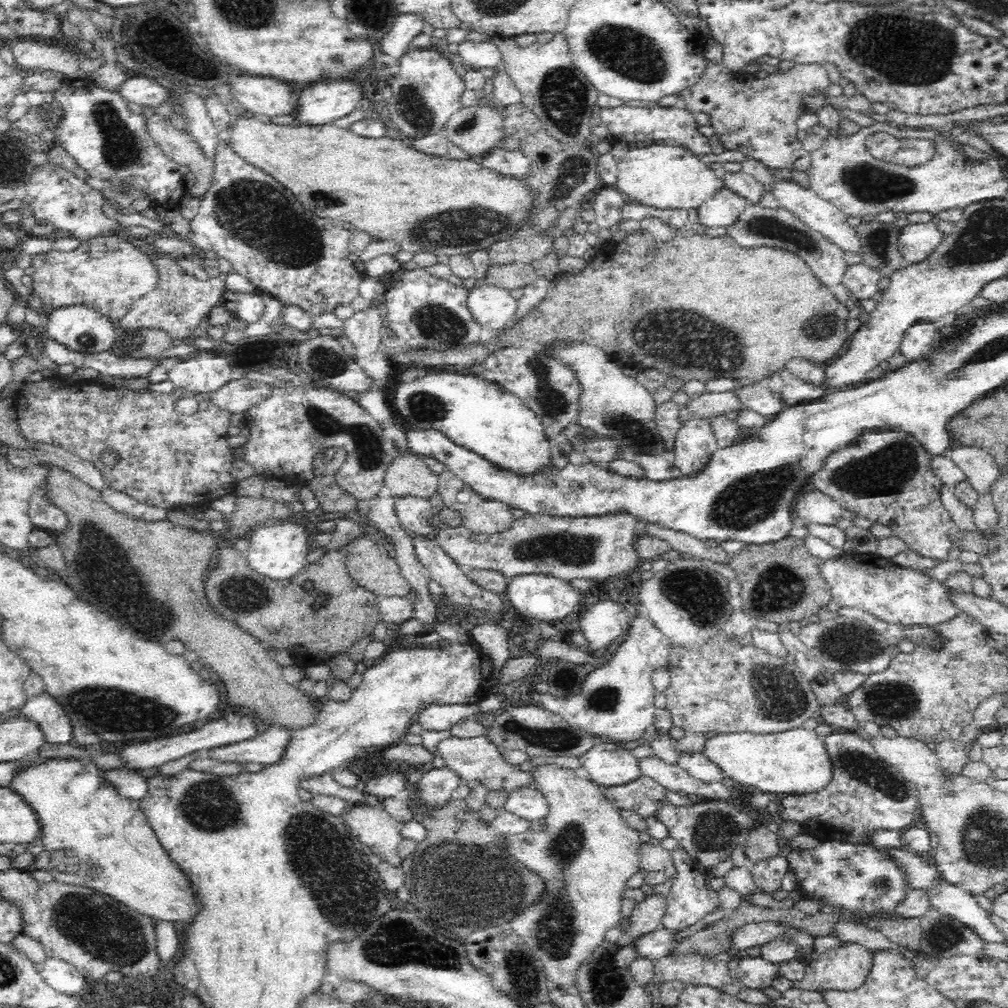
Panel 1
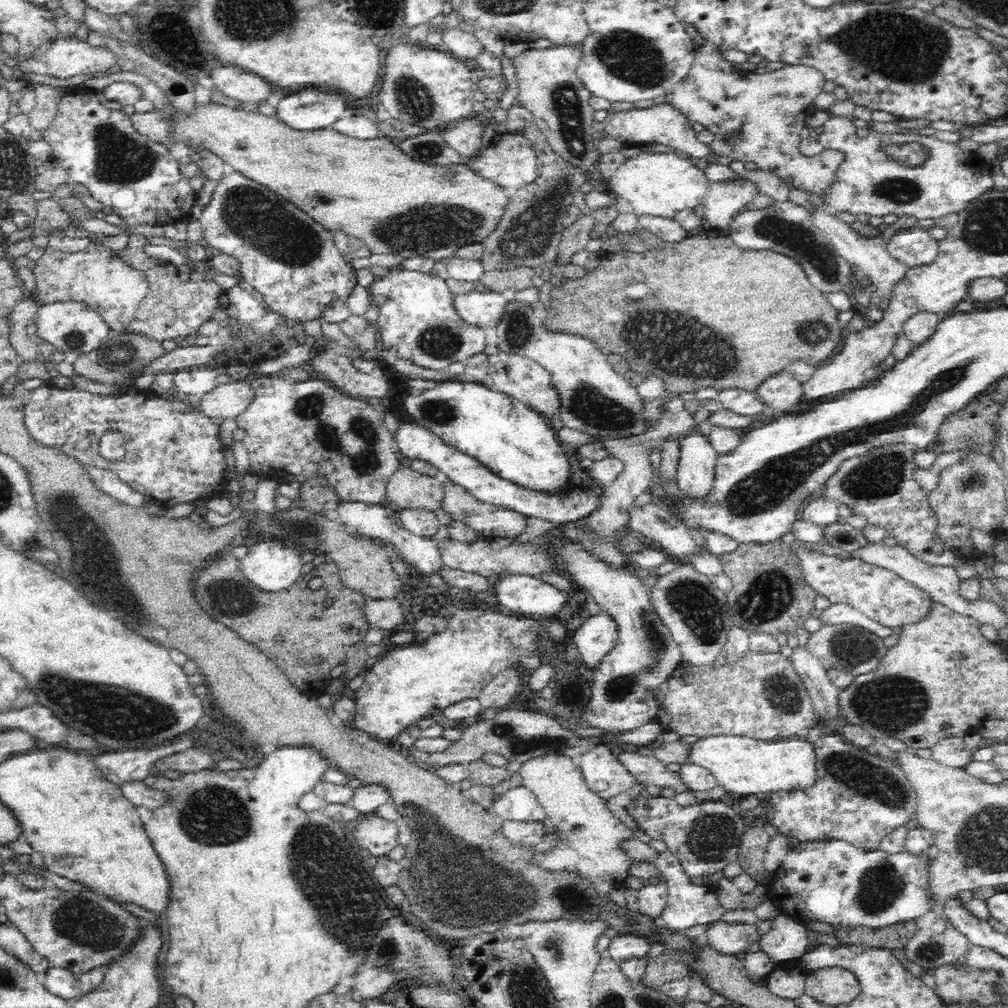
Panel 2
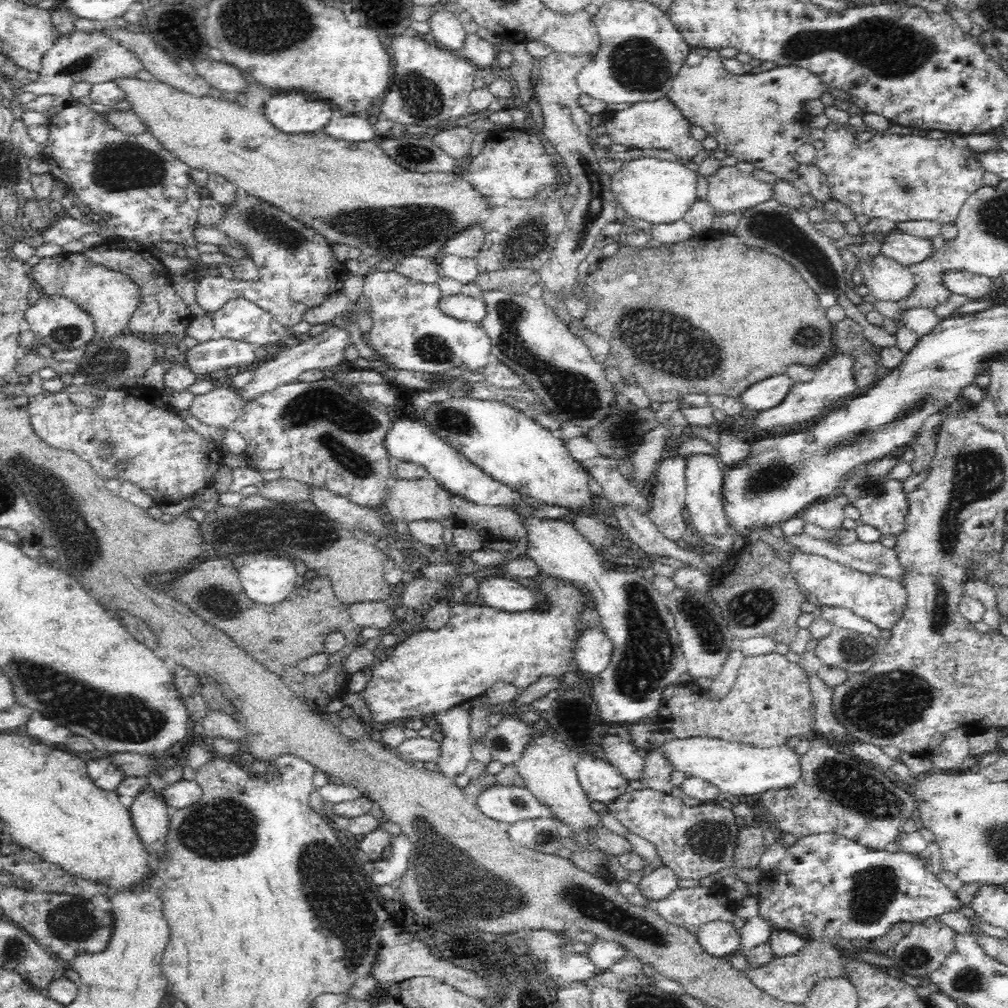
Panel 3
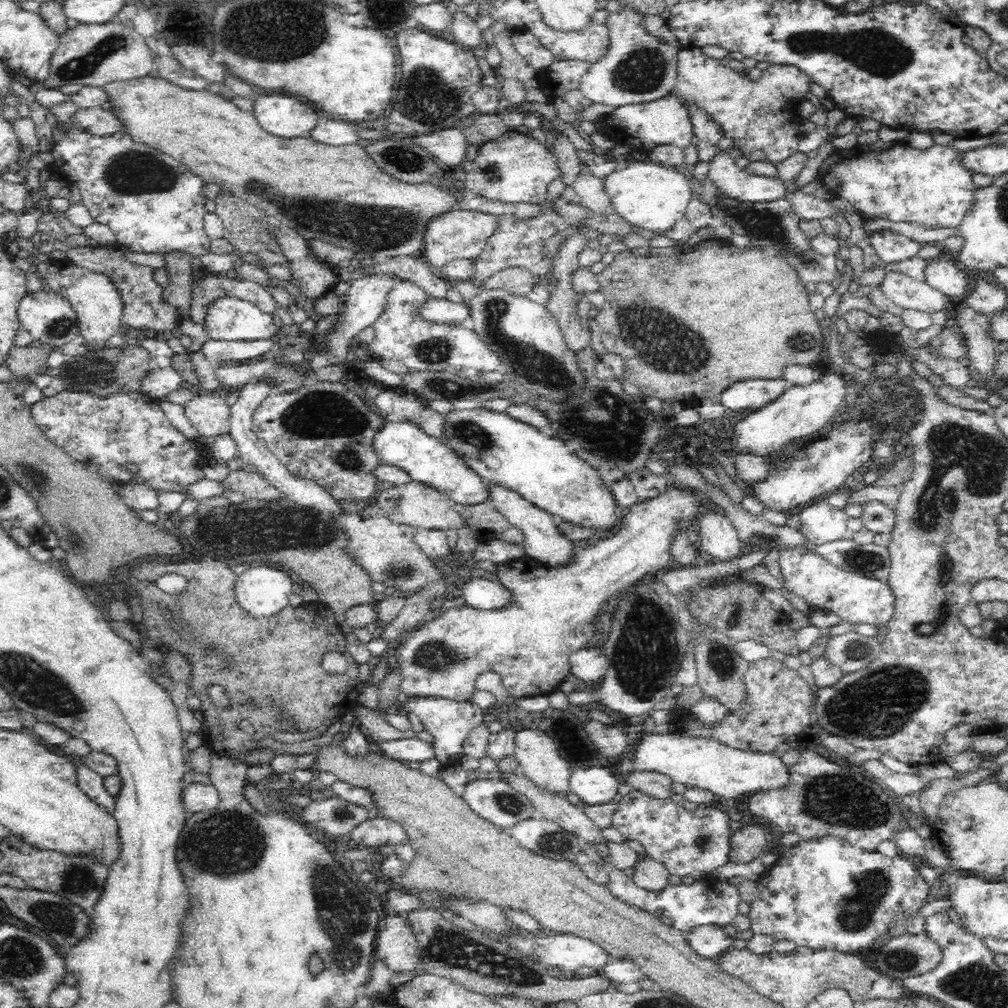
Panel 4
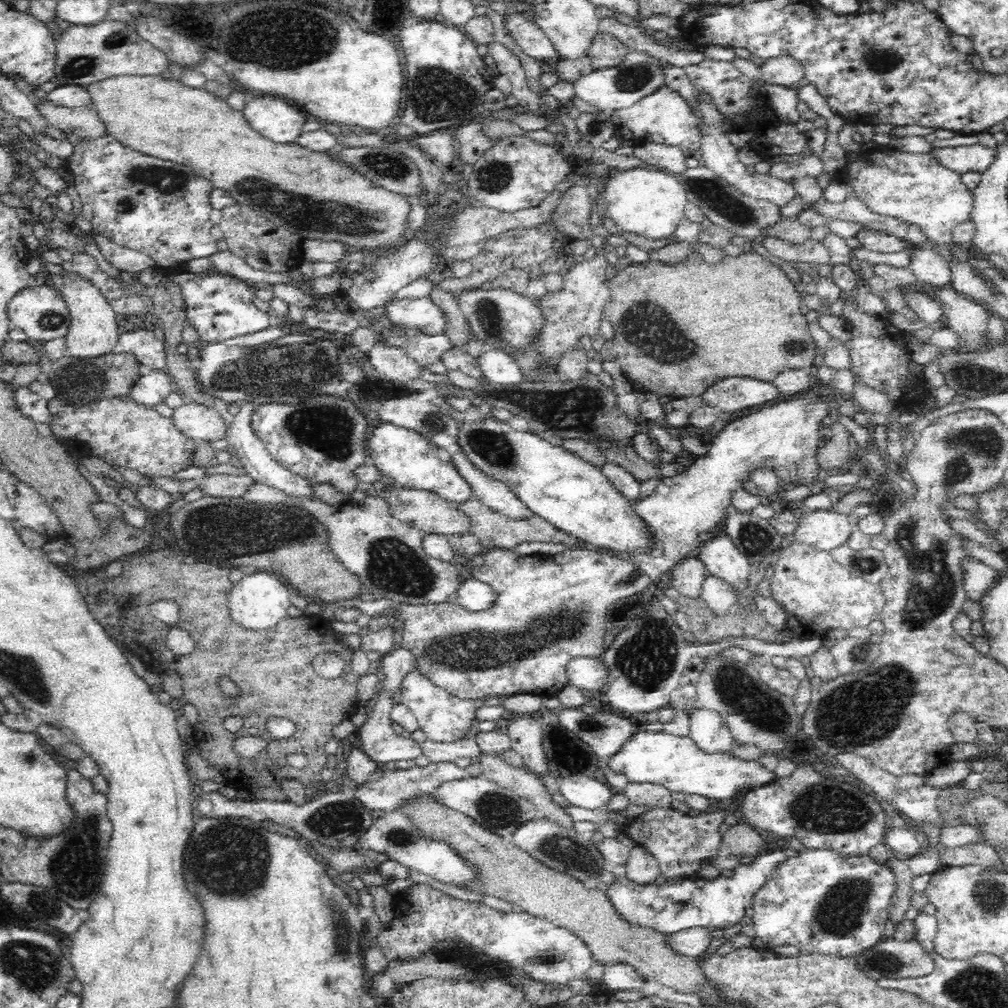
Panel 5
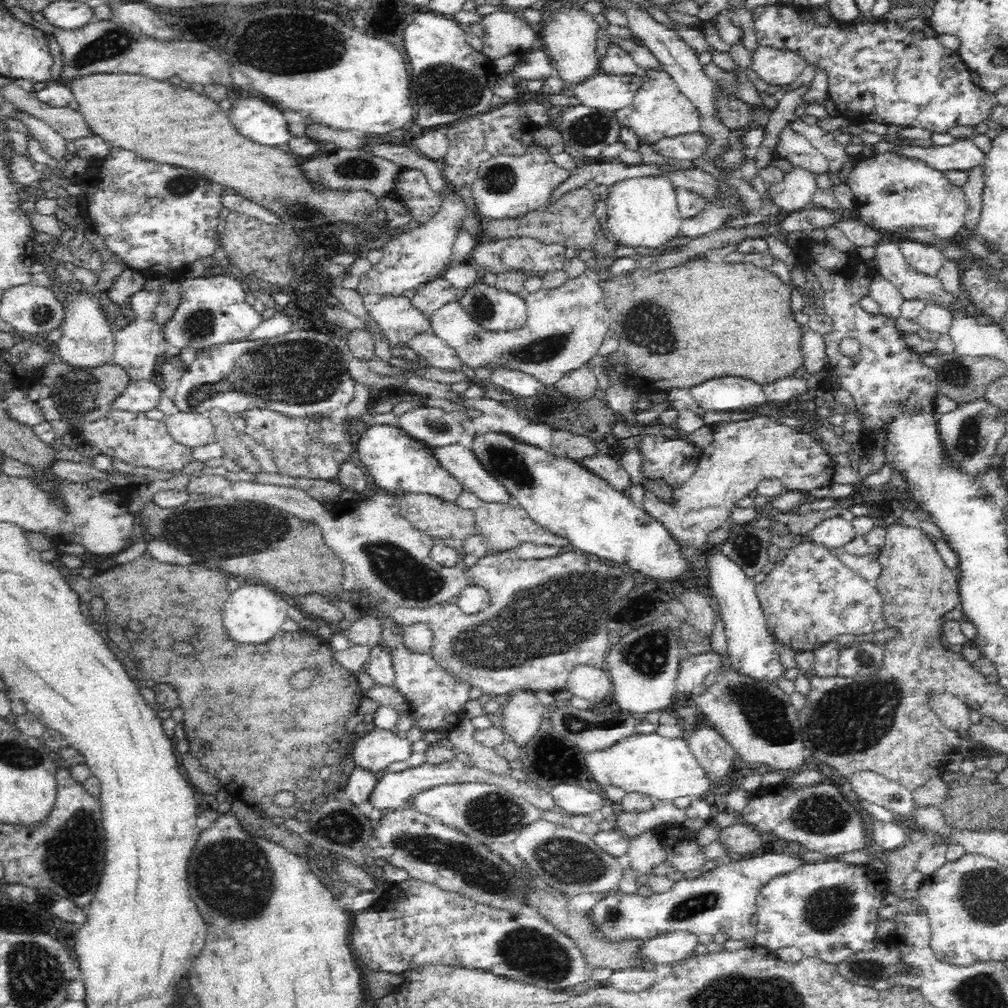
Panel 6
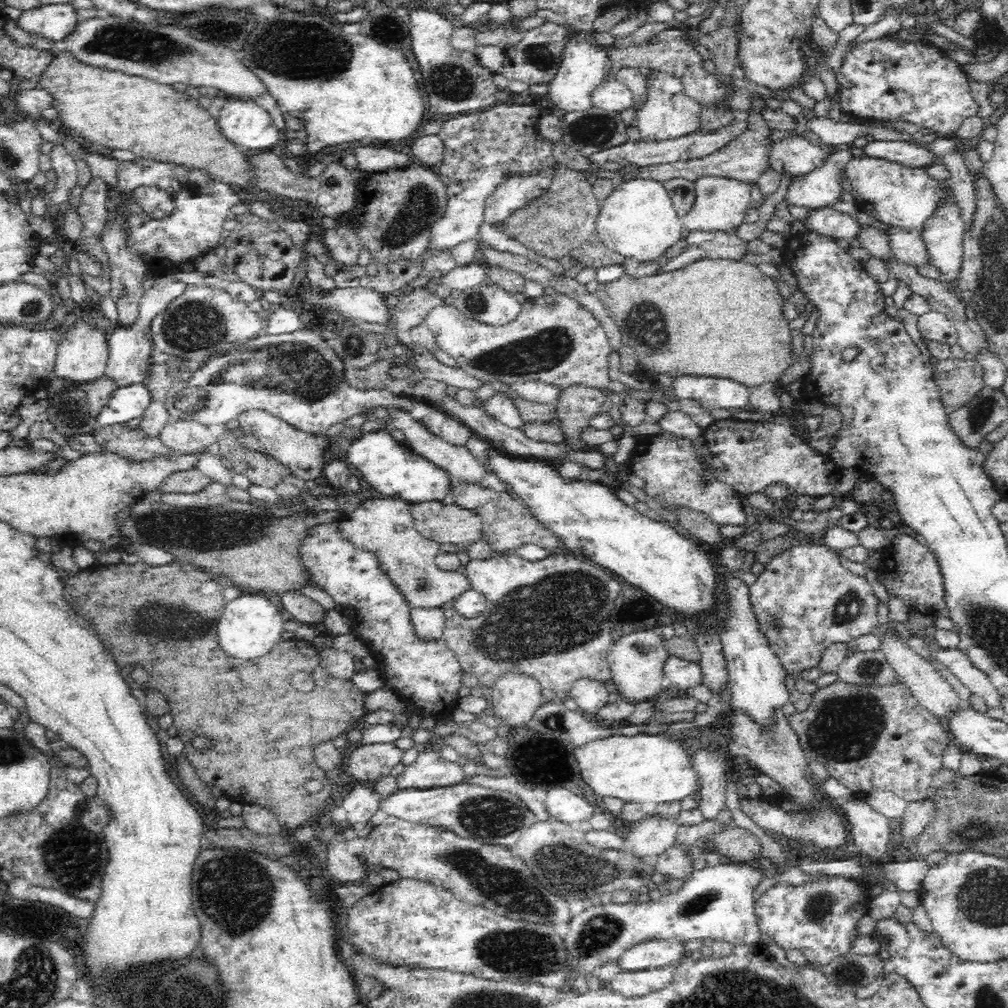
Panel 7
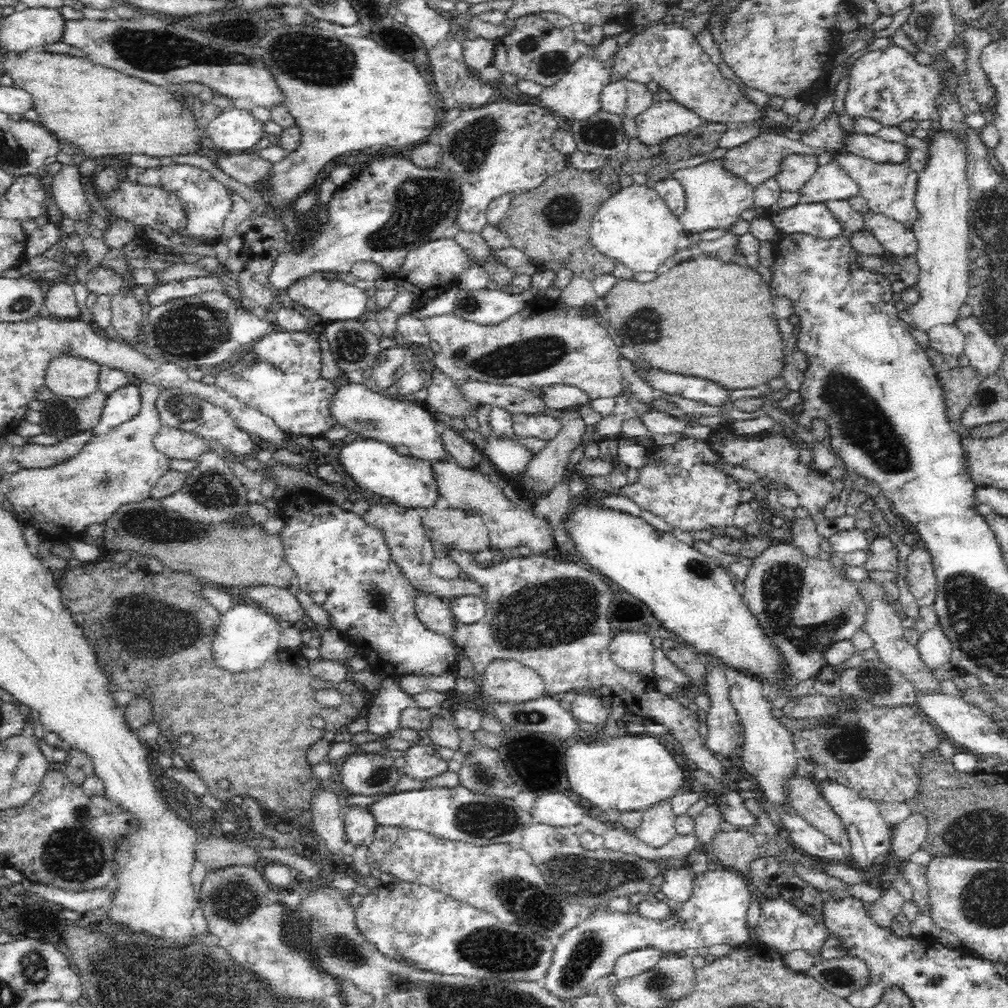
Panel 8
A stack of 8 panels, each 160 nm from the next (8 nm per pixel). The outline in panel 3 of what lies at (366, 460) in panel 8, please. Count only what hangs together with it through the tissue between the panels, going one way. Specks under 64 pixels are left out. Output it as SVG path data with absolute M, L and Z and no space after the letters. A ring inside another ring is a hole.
M397 420L393 422L390 432L386 435L385 445L394 461L411 462L426 467L429 476L438 479L438 483L451 495L456 494L478 504L505 508L517 507L525 503L524 494L515 492L502 481L494 480L477 464L472 463L461 452L452 448L445 440L442 440L442 437L434 434L420 421Z

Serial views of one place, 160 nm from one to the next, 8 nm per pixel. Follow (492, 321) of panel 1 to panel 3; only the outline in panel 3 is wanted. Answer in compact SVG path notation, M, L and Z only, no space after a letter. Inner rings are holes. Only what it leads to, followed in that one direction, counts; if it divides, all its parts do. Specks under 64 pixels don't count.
M461 292L452 296L442 296L438 304L442 312L458 320L471 323L481 323L486 318L486 303L484 299L463 295Z

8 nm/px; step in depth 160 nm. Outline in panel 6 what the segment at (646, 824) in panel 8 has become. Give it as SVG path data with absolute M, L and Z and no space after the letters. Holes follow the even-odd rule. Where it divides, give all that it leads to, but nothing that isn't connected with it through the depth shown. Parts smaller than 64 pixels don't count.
M648 830L629 839L626 855L629 857L630 867L640 874L650 874L660 862L667 860L667 852L655 834L654 830Z

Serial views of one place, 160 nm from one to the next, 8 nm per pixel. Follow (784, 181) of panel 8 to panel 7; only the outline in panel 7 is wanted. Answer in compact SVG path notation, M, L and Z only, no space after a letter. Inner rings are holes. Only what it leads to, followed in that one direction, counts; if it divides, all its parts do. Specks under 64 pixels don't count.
M783 136L772 143L768 153L768 164L780 174L805 175L822 168L828 154L820 145L812 144L802 136Z

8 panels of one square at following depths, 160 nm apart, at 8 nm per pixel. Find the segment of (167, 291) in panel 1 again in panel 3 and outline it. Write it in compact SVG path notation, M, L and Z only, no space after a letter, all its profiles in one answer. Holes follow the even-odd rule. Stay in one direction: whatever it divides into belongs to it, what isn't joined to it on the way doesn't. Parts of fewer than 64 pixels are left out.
M108 240L99 246L82 250L93 262L102 264L105 268L116 269L118 272L128 274L140 287L142 287L142 300L138 310L130 318L127 330L130 334L169 334L171 337L184 336L188 324L196 318L190 306L182 301L172 286L172 274L161 260L152 253L151 246L144 246L140 242L124 240Z

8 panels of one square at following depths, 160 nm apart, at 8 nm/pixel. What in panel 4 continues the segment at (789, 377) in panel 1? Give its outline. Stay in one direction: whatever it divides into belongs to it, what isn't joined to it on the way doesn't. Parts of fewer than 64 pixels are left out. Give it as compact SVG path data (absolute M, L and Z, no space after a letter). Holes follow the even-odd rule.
M754 379L732 384L719 397L730 410L758 410L774 402L787 389L786 379Z

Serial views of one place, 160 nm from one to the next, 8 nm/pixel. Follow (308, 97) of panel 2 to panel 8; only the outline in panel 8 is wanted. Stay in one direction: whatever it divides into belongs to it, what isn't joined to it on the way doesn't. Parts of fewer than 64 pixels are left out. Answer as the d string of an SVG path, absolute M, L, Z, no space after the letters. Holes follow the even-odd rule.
M232 104L206 123L206 132L214 148L241 152L254 148L264 138L264 121L258 120L250 108Z

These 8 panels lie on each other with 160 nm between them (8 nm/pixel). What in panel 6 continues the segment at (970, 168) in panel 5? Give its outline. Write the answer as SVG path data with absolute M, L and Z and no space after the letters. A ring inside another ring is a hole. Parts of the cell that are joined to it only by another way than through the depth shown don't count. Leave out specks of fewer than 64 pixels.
M972 138L956 139L950 145L928 147L922 146L894 146L880 141L866 146L861 154L864 157L876 156L883 152L896 151L911 157L926 161L932 168L946 172L946 170L967 171L974 166L984 164L984 152L977 148Z

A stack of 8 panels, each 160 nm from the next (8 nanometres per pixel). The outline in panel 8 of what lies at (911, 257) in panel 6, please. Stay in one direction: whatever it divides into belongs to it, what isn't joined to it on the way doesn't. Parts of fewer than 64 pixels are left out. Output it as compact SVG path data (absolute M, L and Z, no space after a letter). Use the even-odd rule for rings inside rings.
M866 212L864 221L867 230L880 245L894 256L915 256L918 242L911 228L903 226L888 216Z

